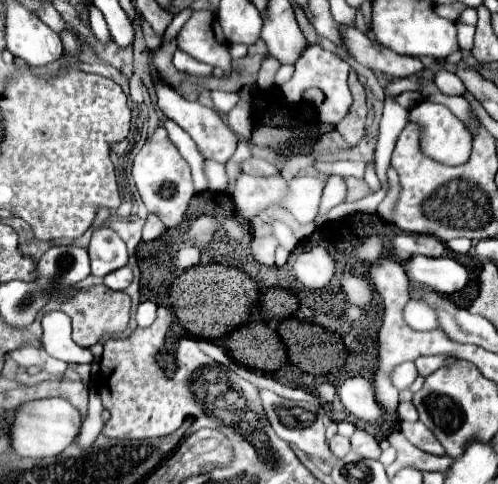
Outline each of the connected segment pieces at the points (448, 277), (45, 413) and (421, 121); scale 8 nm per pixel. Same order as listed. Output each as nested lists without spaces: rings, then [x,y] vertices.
[[[411,257],[409,261],[405,261],[405,273],[409,277],[409,281],[417,281],[423,285],[433,287],[439,293],[455,293],[459,289],[465,287],[465,283],[469,281],[469,273],[467,269],[457,263],[451,257]]]
[[[51,397],[21,403],[19,407],[15,407],[13,419],[9,421],[11,449],[21,457],[33,457],[33,459],[53,457],[59,455],[77,437],[79,427],[81,427],[79,411],[67,399]]]
[[[419,101],[409,109],[409,123],[419,125],[419,145],[423,153],[435,161],[443,161],[445,165],[463,165],[471,155],[471,133],[467,127],[445,107],[431,101]]]

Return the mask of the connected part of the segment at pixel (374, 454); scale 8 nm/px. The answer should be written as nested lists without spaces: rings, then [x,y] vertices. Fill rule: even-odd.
[[[357,429],[353,433],[353,437],[351,437],[351,449],[355,453],[359,453],[361,457],[367,457],[367,459],[379,459],[379,455],[381,455],[379,443],[375,441],[375,437],[369,435],[363,429]]]

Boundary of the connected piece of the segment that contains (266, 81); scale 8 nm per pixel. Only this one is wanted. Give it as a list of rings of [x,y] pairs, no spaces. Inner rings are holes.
[[[267,53],[267,57],[262,63],[257,76],[257,85],[262,90],[267,90],[274,86],[275,75],[281,65],[271,53]]]

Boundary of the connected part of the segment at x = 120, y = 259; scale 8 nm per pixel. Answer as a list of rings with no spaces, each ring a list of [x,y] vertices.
[[[99,225],[89,243],[89,259],[91,273],[105,277],[107,273],[127,265],[127,247],[111,227]]]

